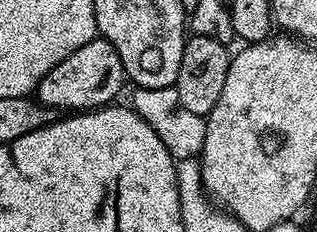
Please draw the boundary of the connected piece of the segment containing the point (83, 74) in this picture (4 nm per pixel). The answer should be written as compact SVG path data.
M96 39L85 43L85 47L77 47L69 59L61 59L45 79L35 89L34 96L49 109L56 111L90 111L102 109L114 102L115 97L125 86L125 74L121 55L113 47L113 43Z

